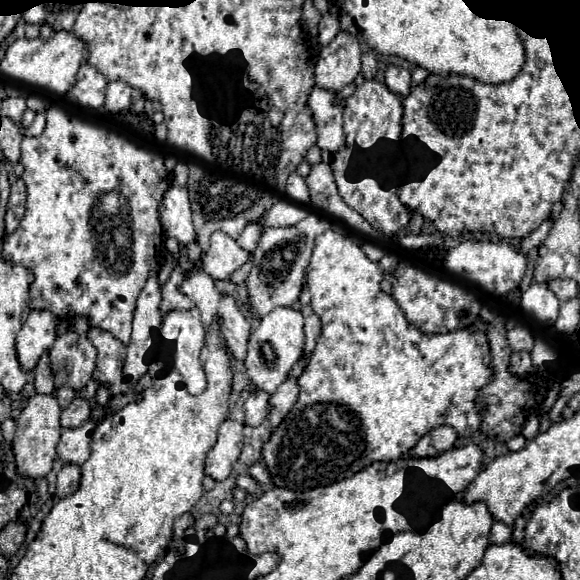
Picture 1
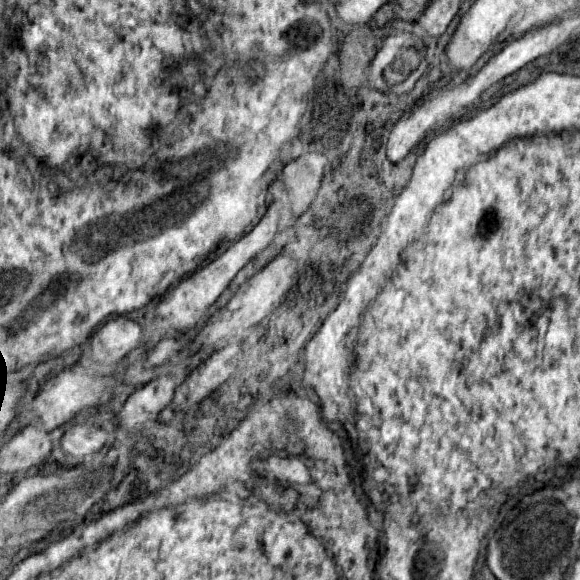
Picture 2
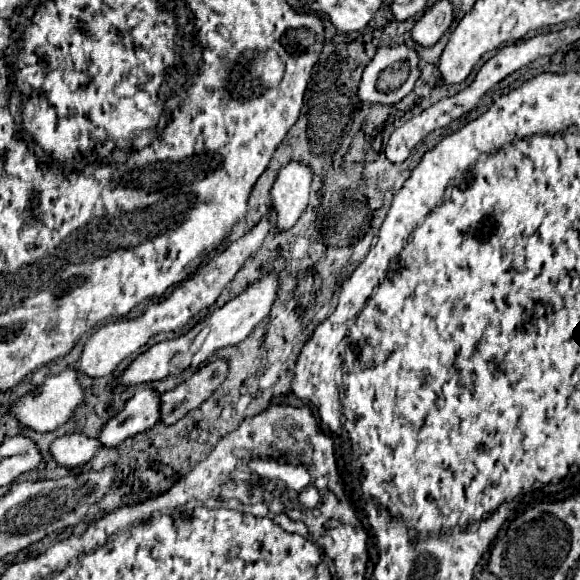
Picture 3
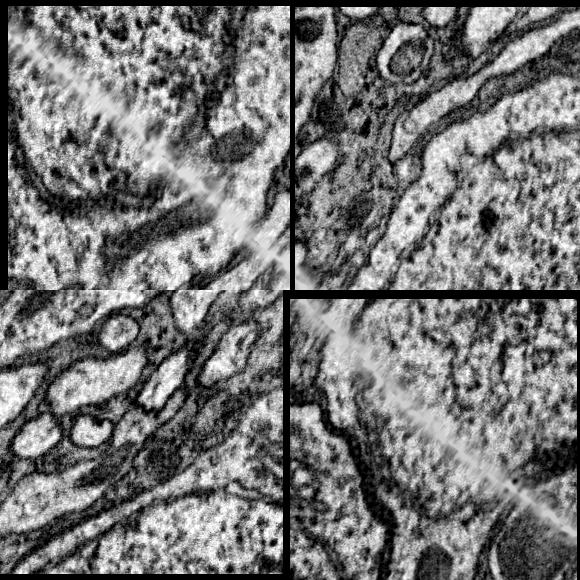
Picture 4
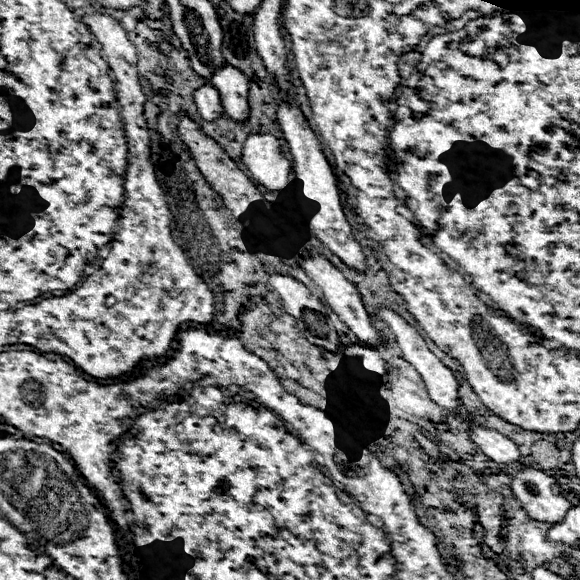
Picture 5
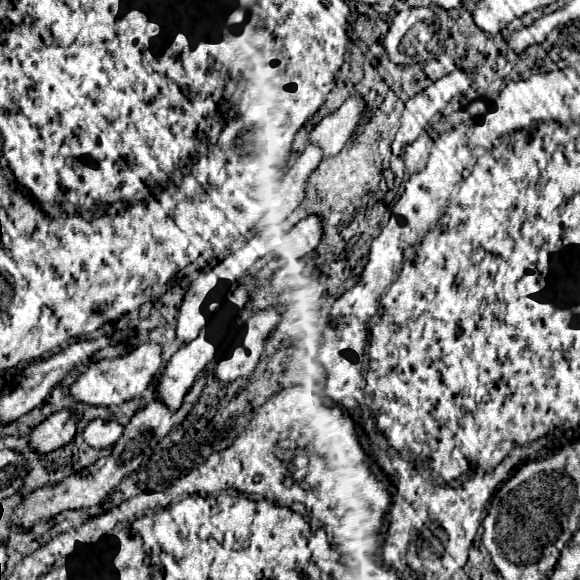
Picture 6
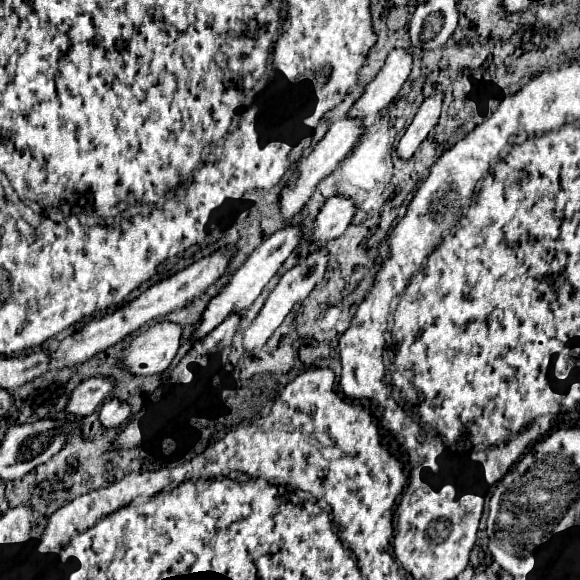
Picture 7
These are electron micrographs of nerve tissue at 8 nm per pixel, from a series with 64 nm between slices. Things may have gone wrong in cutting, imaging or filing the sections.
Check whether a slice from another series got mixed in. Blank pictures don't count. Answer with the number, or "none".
1

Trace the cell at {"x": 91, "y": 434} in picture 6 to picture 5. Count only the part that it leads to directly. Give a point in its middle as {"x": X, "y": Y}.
{"x": 207, "y": 101}

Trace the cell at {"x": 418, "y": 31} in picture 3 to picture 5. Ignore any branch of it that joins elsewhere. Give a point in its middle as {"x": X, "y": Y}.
{"x": 578, "y": 528}

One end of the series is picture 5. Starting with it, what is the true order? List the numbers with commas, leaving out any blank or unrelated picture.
5, 7, 6, 4, 2, 3

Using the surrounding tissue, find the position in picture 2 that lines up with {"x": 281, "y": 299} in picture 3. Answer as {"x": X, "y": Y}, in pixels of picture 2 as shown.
{"x": 281, "y": 299}

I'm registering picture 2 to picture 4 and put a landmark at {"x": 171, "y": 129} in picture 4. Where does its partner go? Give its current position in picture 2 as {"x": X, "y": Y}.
{"x": 171, "y": 127}

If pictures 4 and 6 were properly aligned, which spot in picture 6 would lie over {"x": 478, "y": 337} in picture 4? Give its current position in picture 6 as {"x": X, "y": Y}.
{"x": 487, "y": 328}

